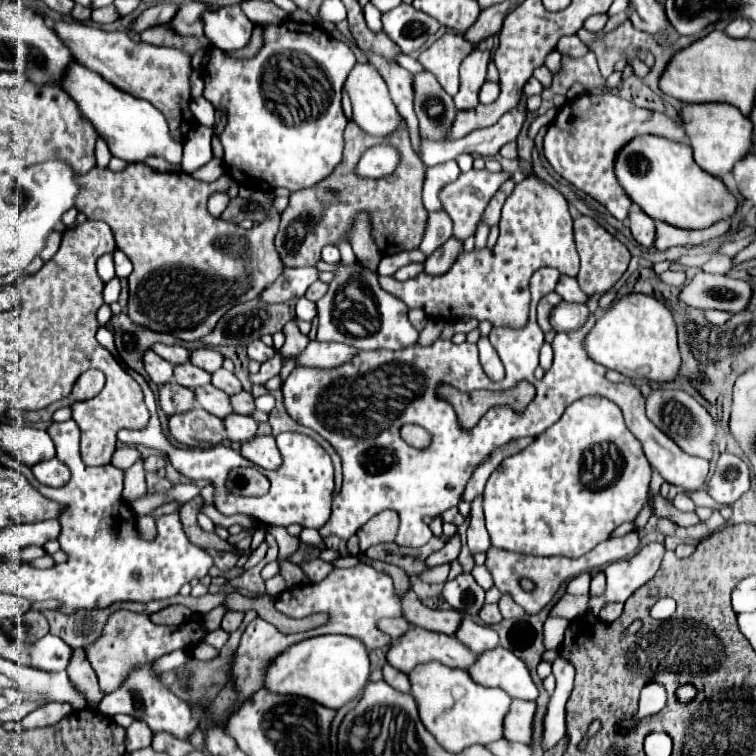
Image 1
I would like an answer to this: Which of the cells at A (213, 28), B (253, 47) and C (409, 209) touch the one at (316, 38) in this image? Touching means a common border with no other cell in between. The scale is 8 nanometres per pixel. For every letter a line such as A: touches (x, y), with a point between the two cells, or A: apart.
A: touches (219, 48)
B: touches (255, 53)
C: touches (333, 169)

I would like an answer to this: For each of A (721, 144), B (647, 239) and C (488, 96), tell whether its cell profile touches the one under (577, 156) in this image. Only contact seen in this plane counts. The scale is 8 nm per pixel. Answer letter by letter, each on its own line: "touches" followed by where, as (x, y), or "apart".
A: touches (685, 133)
B: touches (628, 213)
C: apart

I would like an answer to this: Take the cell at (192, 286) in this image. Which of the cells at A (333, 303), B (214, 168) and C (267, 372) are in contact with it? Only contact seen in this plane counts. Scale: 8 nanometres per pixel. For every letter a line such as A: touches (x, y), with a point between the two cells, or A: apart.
A: apart
B: touches (206, 181)
C: apart

